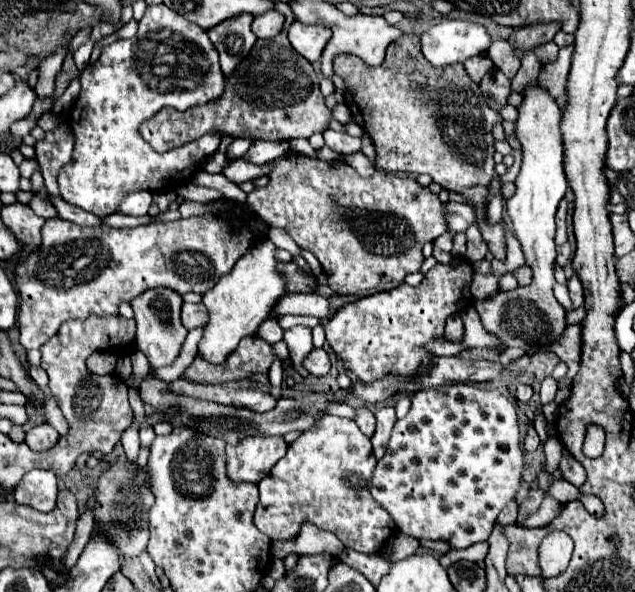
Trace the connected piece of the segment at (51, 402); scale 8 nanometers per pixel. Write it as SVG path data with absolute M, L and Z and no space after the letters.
M53 394L45 402L45 418L47 418L49 424L55 426L55 430L59 434L65 434L67 432L67 422L65 422L65 418L63 418L59 406L57 406L57 398L53 398Z

